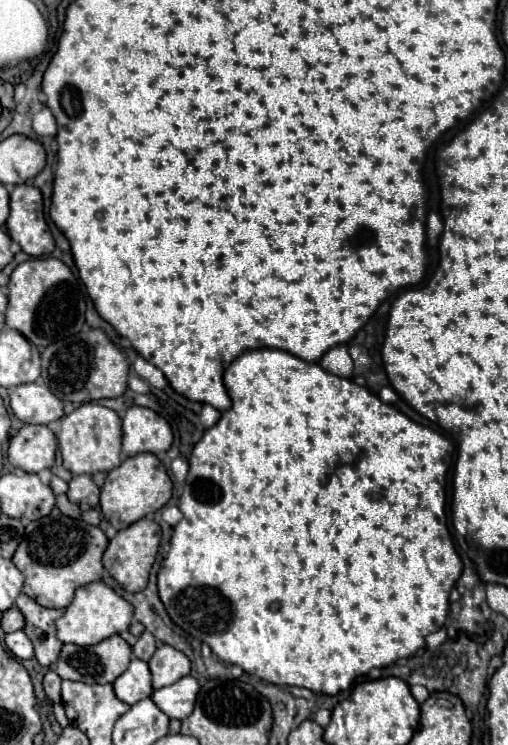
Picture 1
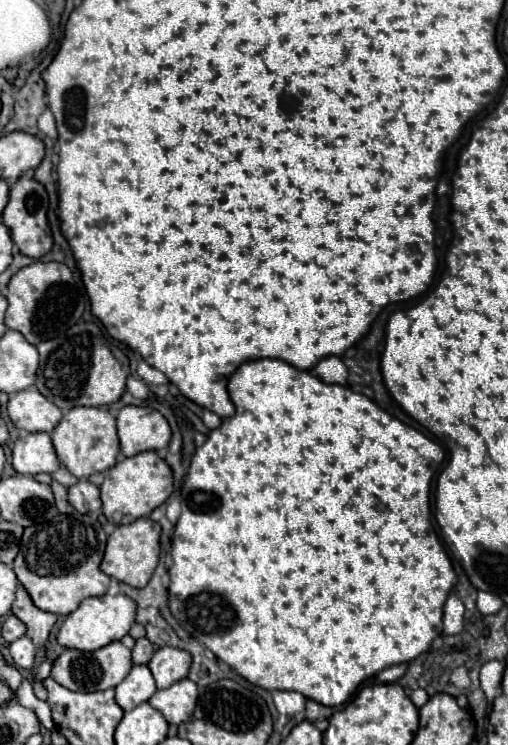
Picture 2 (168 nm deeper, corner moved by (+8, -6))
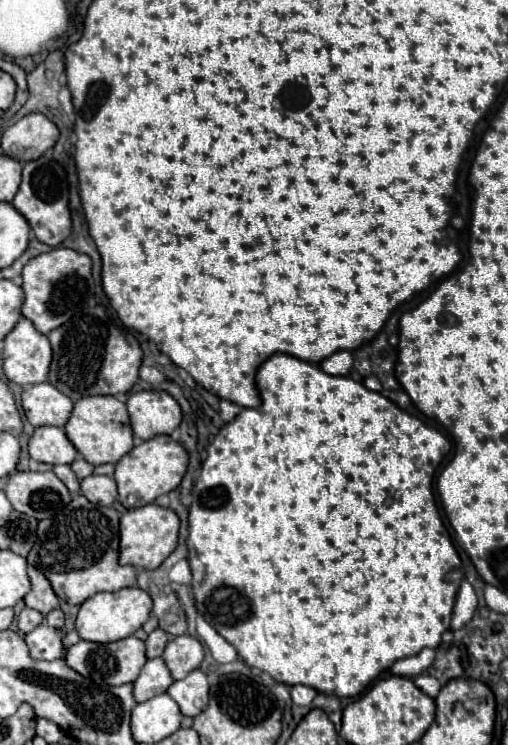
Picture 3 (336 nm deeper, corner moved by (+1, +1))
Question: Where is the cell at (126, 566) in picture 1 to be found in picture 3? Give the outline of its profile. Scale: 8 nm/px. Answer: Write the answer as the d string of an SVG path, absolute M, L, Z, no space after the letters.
M147 504L141 508L131 508L121 516L121 546L119 546L119 562L131 564L135 568L155 570L161 562L175 550L179 540L179 516L171 508L163 508L159 504Z

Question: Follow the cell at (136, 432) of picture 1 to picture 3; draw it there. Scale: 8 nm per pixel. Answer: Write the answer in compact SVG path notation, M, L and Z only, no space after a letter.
M143 390L131 394L127 400L127 410L137 440L149 440L157 434L171 434L181 422L181 408L165 390Z

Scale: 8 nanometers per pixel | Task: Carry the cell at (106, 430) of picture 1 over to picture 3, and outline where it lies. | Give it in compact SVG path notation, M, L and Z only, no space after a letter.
M85 396L75 402L73 414L65 424L65 434L79 450L79 454L97 464L115 464L121 456L125 456L133 448L133 430L129 422L127 408L115 396Z

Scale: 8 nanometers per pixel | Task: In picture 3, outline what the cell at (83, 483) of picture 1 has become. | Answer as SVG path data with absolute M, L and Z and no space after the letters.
M87 476L81 480L81 490L89 502L99 506L111 506L117 500L117 484L111 476Z

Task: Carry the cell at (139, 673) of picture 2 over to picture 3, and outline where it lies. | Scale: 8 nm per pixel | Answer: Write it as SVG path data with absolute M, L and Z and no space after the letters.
M161 658L147 660L139 678L133 682L133 694L137 702L145 702L157 694L163 694L173 684L171 672Z

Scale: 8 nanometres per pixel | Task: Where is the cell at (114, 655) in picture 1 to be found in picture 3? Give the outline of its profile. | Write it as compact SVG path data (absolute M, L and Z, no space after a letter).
M129 636L117 642L109 642L109 644L97 644L97 642L87 642L81 640L75 646L71 646L71 650L67 652L65 662L77 670L79 674L83 674L85 678L91 678L95 684L107 684L107 686L121 686L127 682L135 682L141 668L147 662L145 656L145 642Z

